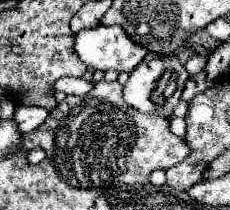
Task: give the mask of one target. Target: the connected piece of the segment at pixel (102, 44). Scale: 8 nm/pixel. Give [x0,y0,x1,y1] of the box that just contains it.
[75,25,149,73]

